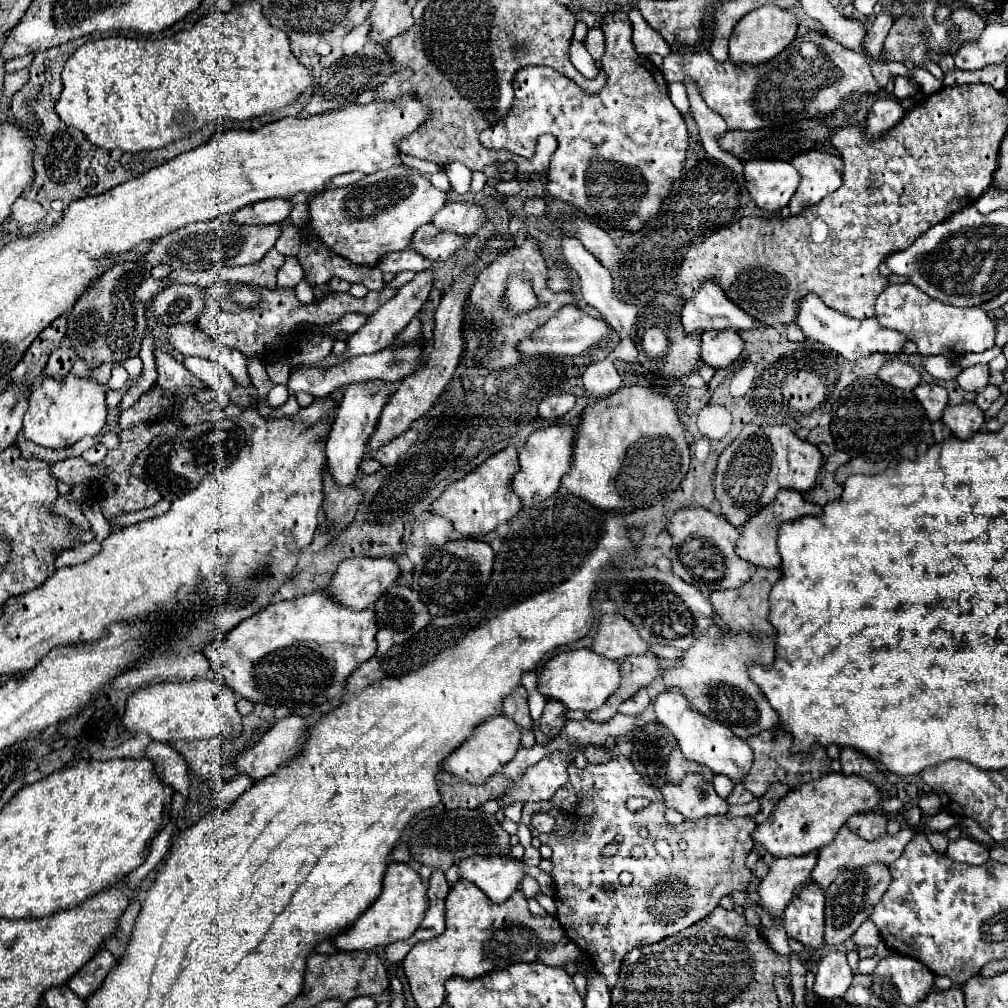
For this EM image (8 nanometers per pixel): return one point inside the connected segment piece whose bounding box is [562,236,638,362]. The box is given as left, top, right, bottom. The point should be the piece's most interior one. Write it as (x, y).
(597, 290)

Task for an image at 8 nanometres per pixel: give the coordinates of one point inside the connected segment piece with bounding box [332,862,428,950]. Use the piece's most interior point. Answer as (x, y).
(399, 910)

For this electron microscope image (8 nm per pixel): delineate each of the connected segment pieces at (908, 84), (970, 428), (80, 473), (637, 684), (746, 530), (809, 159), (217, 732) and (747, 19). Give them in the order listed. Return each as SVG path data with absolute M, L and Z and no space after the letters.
M896 76L893 94L897 99L912 97L918 89L907 77Z
M964 402L958 406L948 406L944 410L942 422L952 430L956 438L970 438L980 430L984 412L974 402Z
M66 458L62 462L52 464L50 470L58 480L68 482L70 486L90 482L100 476L100 468L94 464L88 464L84 458Z
M646 652L642 656L630 656L620 664L622 670L622 684L606 704L594 712L588 714L590 720L594 722L608 722L616 712L622 702L626 702L630 696L634 696L638 690L648 688L652 680L662 676L662 668L658 664L658 658L652 652Z
M780 490L776 494L776 500L766 506L760 514L752 516L746 526L740 530L742 538L738 540L736 544L736 554L756 566L762 566L762 568L780 568L780 552L778 552L778 546L776 546L776 540L778 540L778 528L782 522L790 522L790 520L796 520L800 516L820 516L822 514L822 508L818 504L812 504L812 502L806 502L802 498L800 492L796 490Z
M804 152L792 158L792 166L800 172L802 182L798 192L792 196L788 208L796 216L806 206L820 202L824 196L832 194L842 186L842 158L826 152Z
M214 680L166 682L140 688L128 698L124 726L132 734L144 732L156 742L192 742L216 736L234 742L242 734L242 716L236 710L234 690L226 684L218 684Z
M772 4L752 10L738 22L738 26L734 26L734 32L730 36L730 62L736 68L744 68L772 60L794 40L796 28L798 28L798 18L790 10L782 10Z

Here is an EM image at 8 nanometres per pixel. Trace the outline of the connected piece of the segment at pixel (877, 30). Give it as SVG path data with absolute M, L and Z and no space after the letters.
M884 10L878 16L874 16L874 22L868 26L866 38L864 38L864 48L874 60L880 60L882 44L884 44L884 38L886 38L892 24L894 24L894 14Z

